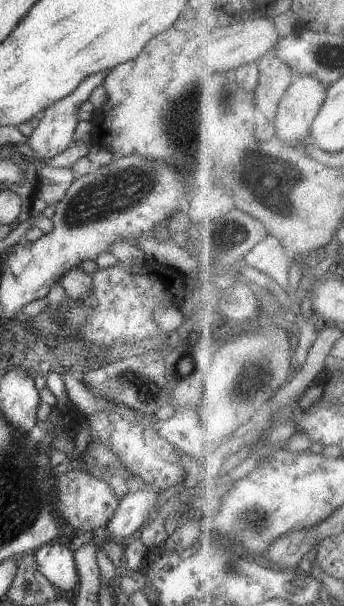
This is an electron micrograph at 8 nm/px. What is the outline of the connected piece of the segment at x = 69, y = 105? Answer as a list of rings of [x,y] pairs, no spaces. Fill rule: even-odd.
[[[103,71],[92,73],[70,95],[53,103],[40,113],[39,124],[34,128],[32,135],[27,137],[26,143],[32,148],[33,152],[39,155],[42,163],[74,145],[74,129],[79,122],[76,111],[88,100],[94,88],[103,85],[106,78],[106,73]]]

